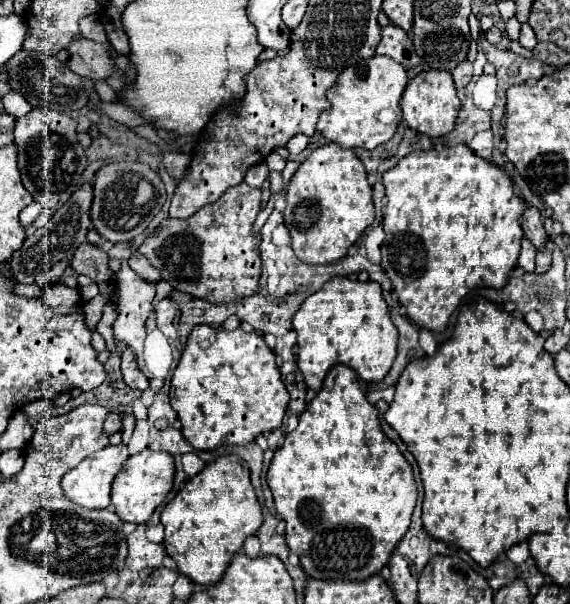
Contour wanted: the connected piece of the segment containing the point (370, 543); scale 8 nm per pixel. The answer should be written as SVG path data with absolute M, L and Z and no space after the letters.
M335 364L327 372L321 390L311 400L311 404L307 404L307 410L299 416L299 426L291 434L287 434L283 446L277 448L277 452L271 460L269 472L267 472L267 484L273 492L277 514L287 524L285 536L287 536L287 544L289 544L291 552L295 552L299 556L299 564L309 578L321 578L321 580L365 580L365 578L381 572L381 568L389 562L391 550L395 550L397 542L407 532L409 522L411 522L411 514L413 514L413 508L415 508L415 500L417 500L417 490L415 490L415 478L413 478L411 464L403 458L397 444L383 434L381 424L379 424L377 408L371 402L367 402L367 396L363 392L361 384L359 384L359 378L357 378L355 370L351 370L345 364Z

